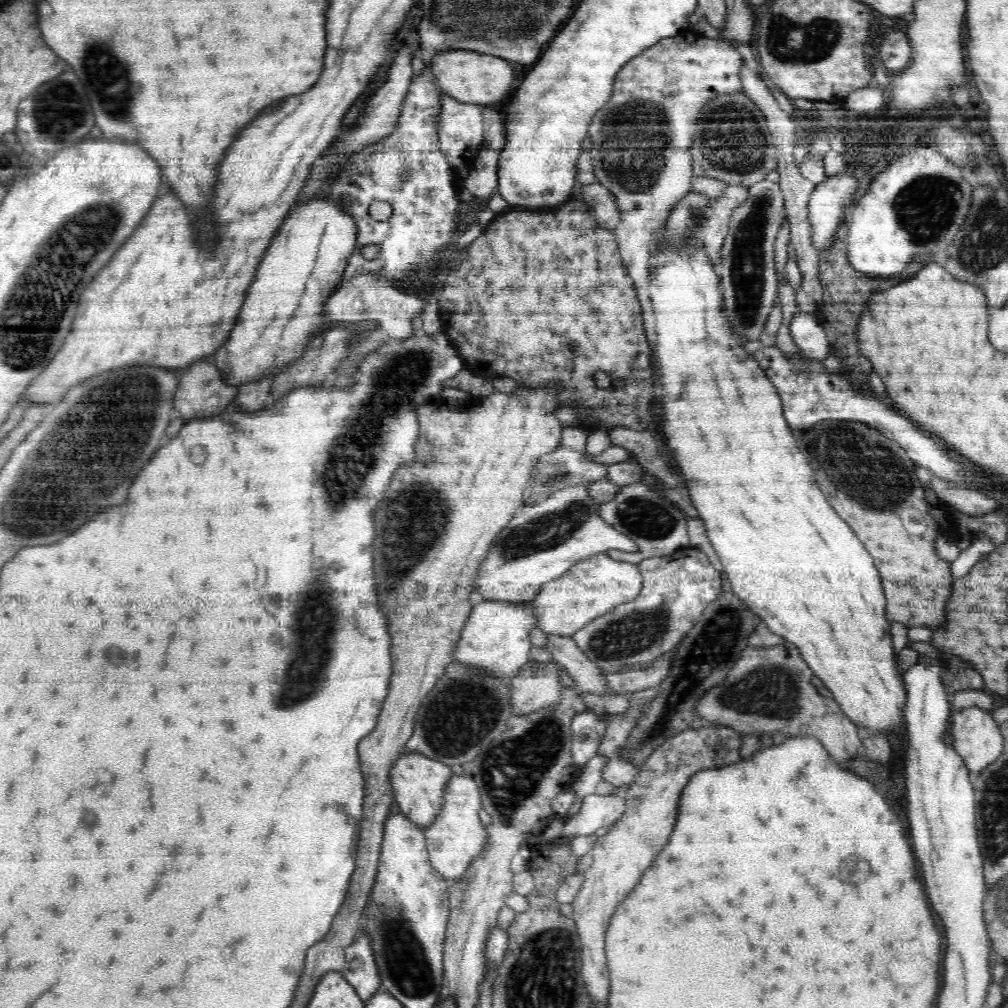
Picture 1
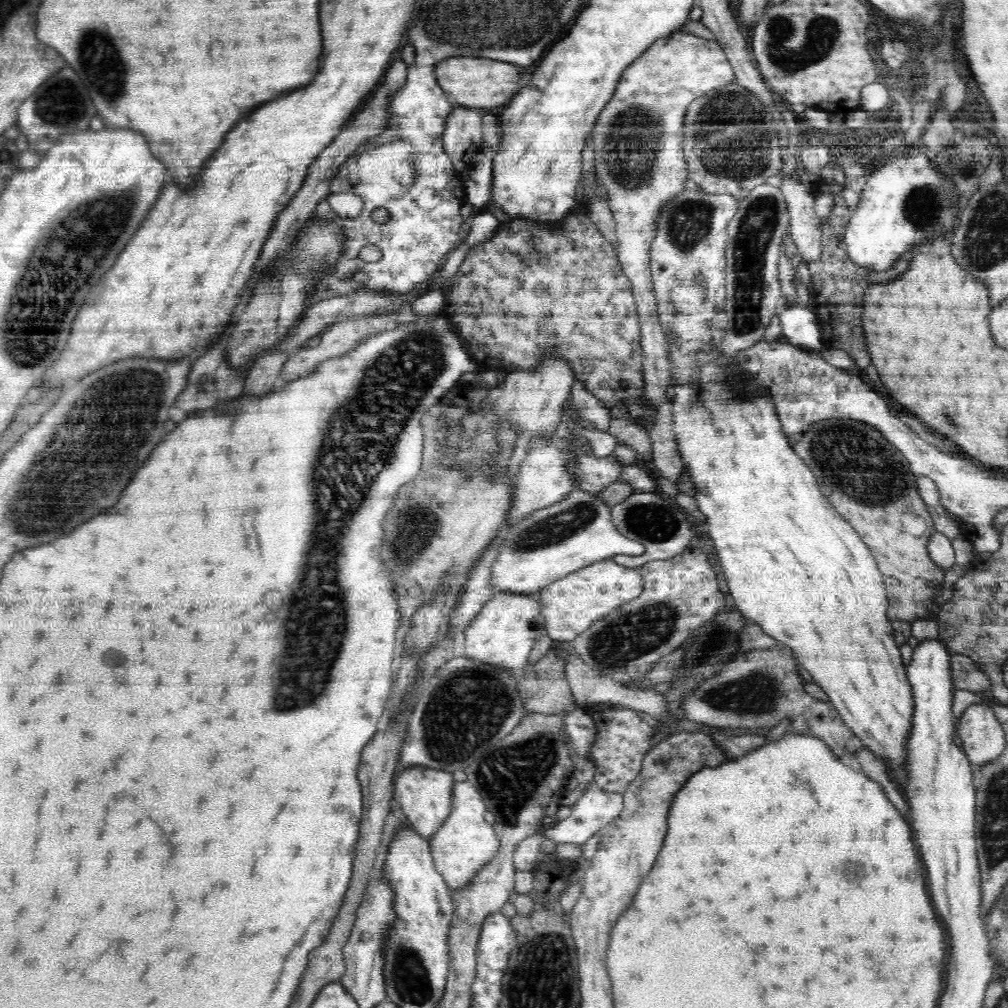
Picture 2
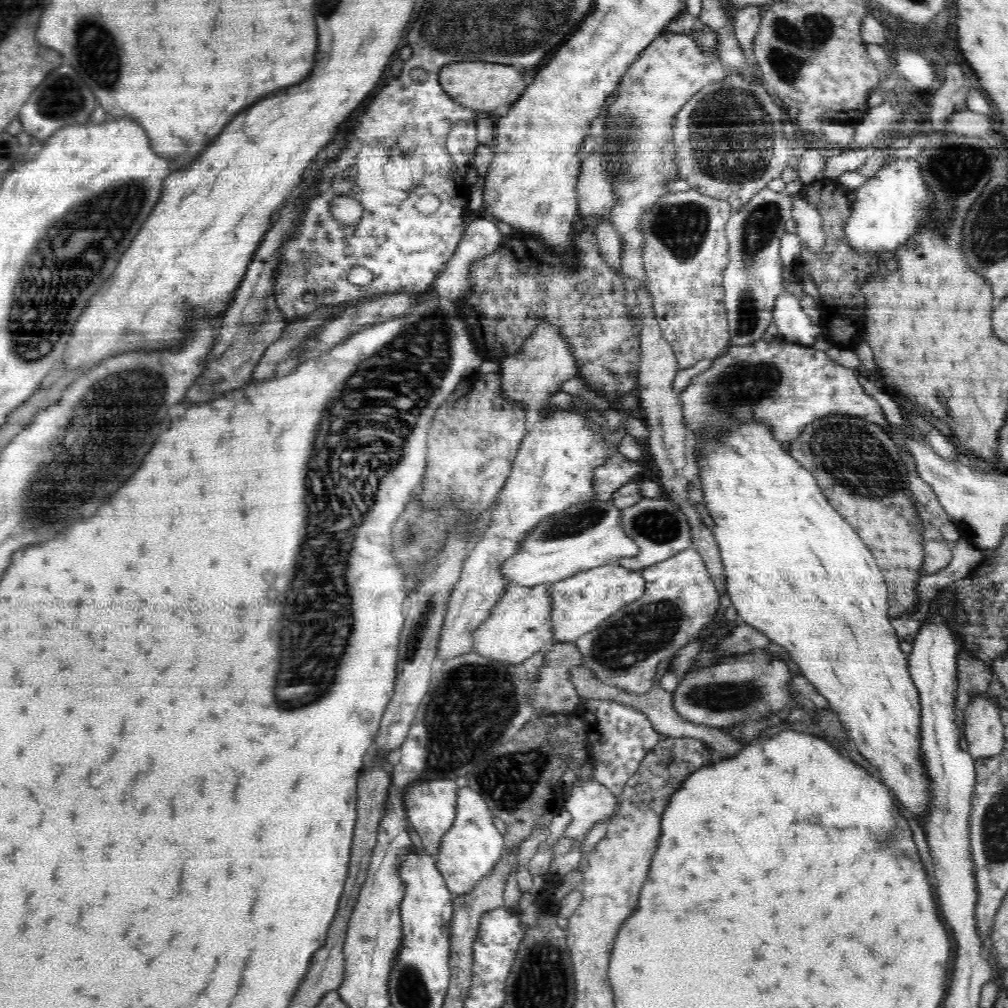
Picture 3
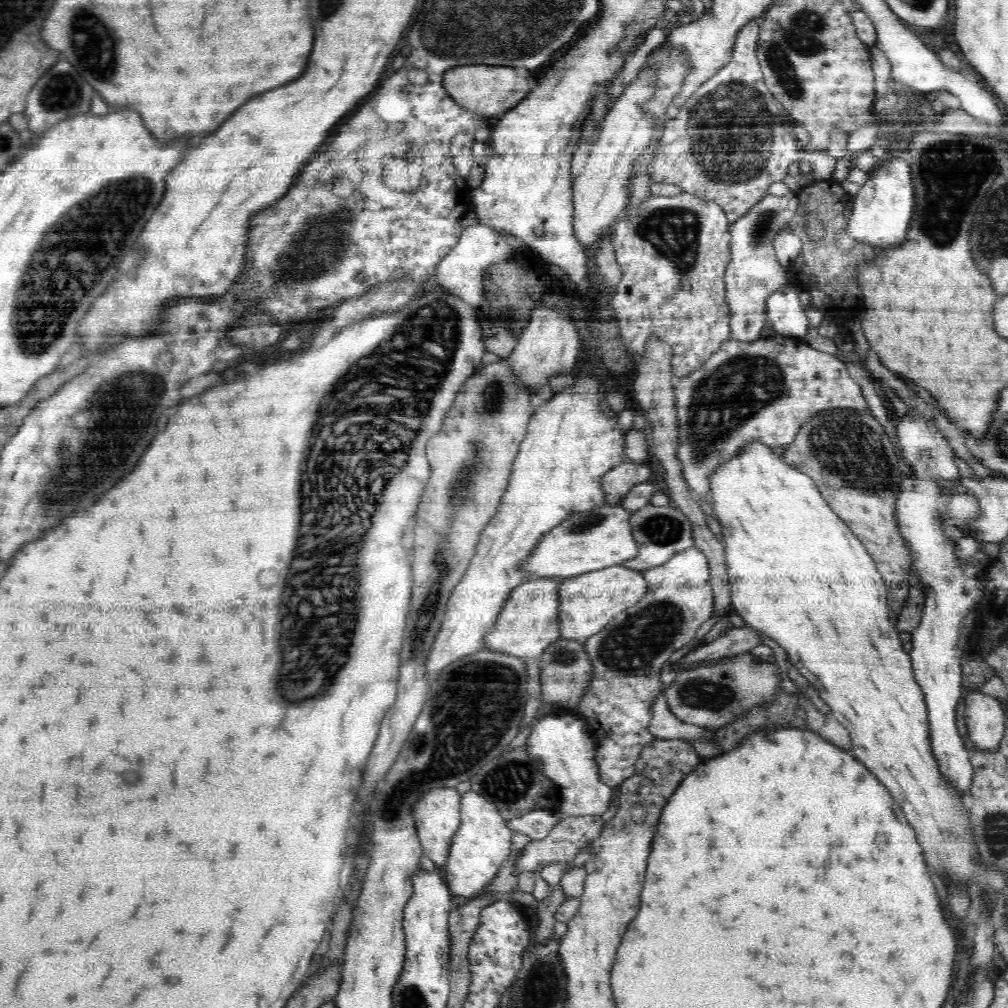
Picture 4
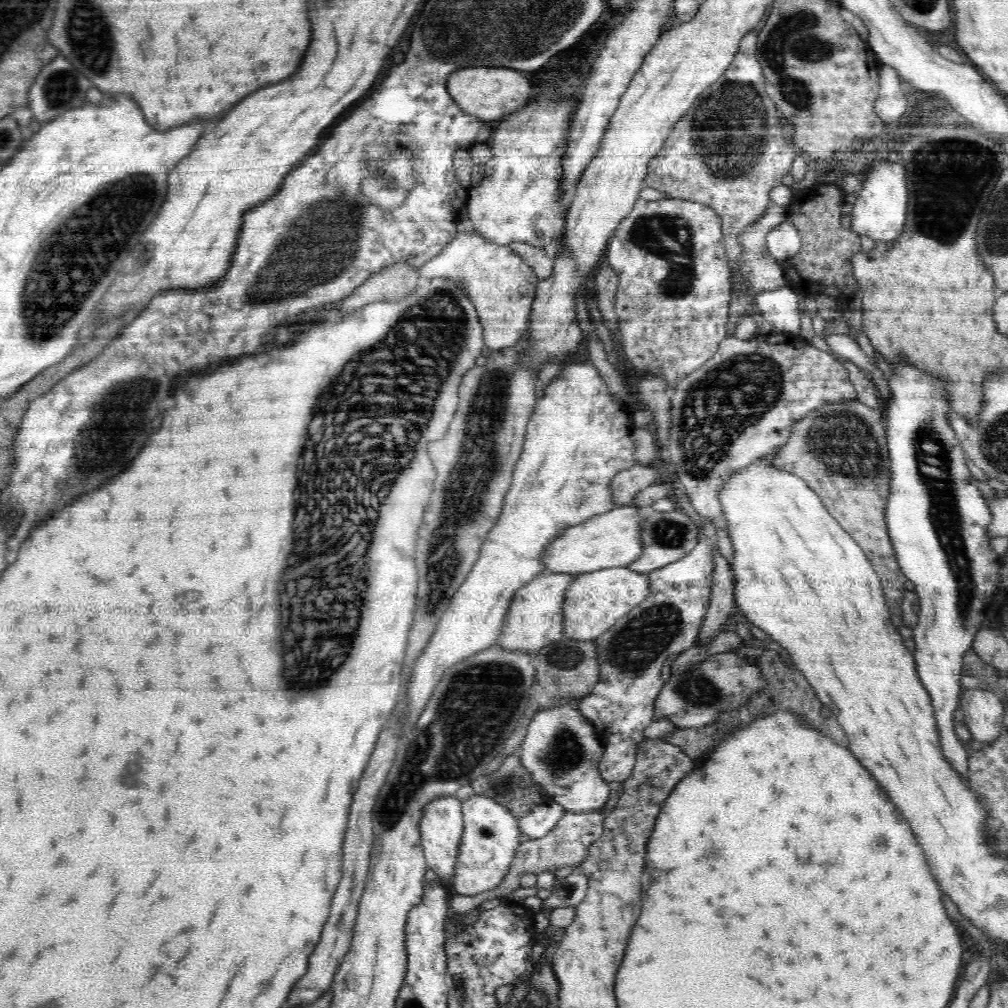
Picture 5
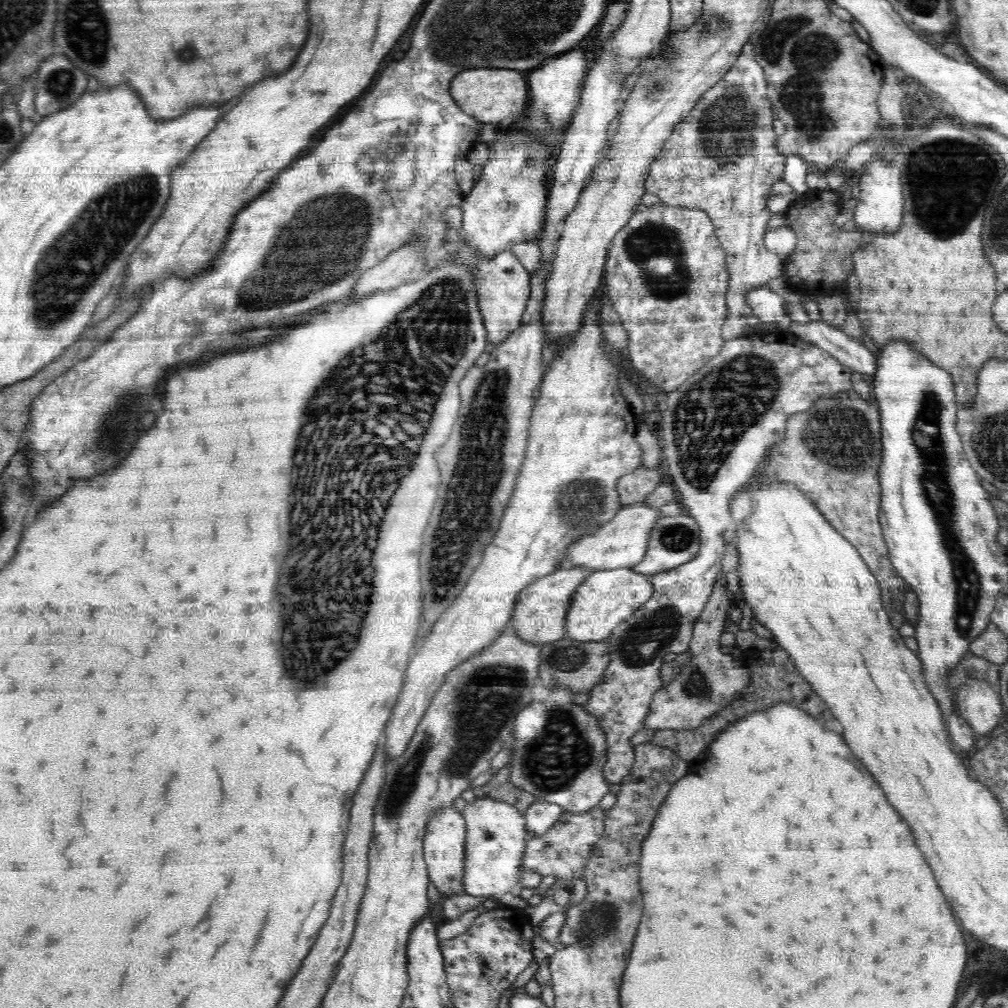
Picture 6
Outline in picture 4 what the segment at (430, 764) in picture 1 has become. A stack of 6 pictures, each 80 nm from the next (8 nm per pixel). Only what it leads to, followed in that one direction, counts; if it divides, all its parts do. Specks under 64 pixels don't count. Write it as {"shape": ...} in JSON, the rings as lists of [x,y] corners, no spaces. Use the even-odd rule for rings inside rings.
{"shape":[[[432,788],[428,792],[422,794],[422,800],[418,800],[412,808],[414,813],[414,821],[416,821],[417,836],[420,844],[423,848],[423,855],[434,862],[436,870],[440,873],[443,872],[444,866],[446,866],[446,860],[448,860],[448,854],[450,854],[450,842],[458,831],[460,826],[460,795],[456,788]]]}

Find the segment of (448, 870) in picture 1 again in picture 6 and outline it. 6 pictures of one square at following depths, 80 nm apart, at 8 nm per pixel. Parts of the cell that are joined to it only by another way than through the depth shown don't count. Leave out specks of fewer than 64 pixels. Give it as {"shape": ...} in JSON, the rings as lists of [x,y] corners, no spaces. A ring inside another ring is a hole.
{"shape":[[[477,798],[463,809],[466,823],[464,846],[464,892],[471,896],[519,894],[522,886],[522,854],[526,840],[526,819],[514,806],[488,798]]]}

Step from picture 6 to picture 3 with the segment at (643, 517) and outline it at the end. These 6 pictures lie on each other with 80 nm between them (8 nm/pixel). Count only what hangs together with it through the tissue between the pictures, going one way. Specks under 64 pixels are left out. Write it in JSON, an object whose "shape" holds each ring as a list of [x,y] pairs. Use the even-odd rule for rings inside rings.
{"shape":[[[595,498],[590,502],[574,504],[563,513],[560,512],[555,517],[548,518],[544,522],[540,522],[538,526],[534,526],[534,530],[526,534],[518,552],[506,560],[506,563],[501,567],[501,572],[510,583],[526,588],[534,588],[538,585],[552,586],[580,572],[606,564],[615,564],[619,559],[638,554],[638,551],[639,546],[635,540],[626,536],[624,529],[620,527],[620,509],[612,501]]]}

